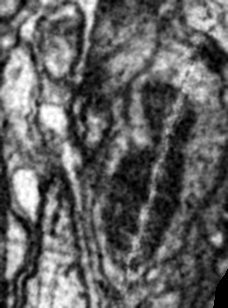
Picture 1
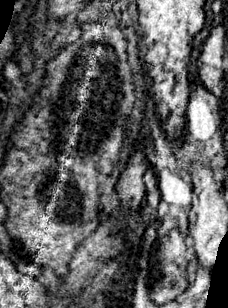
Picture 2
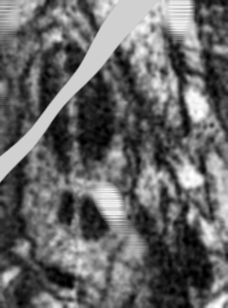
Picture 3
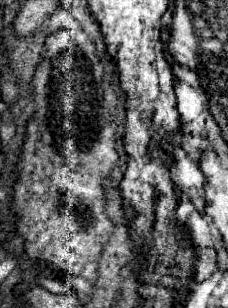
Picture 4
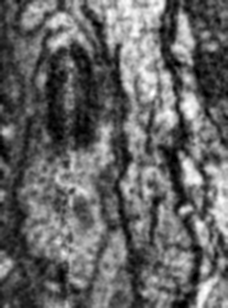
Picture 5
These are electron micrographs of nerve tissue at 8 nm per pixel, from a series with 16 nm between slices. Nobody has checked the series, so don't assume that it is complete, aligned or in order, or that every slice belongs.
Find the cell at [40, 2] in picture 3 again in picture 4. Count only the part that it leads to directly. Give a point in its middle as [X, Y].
[33, 13]

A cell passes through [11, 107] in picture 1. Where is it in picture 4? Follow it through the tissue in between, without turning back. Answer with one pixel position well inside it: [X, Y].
[224, 201]

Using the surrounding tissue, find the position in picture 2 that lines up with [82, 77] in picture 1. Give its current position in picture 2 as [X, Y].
[147, 230]

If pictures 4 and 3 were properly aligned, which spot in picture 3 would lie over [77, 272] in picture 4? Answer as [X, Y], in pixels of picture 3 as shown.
[85, 277]

